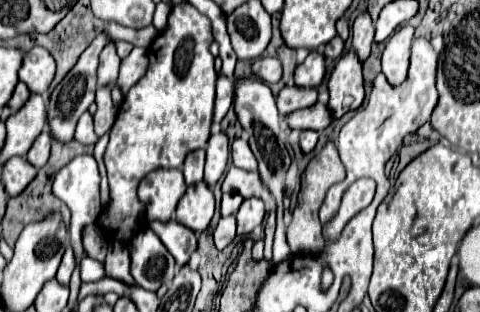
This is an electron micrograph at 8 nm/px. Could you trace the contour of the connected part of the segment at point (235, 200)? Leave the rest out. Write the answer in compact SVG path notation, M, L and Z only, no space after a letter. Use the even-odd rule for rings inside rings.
M224 194L222 196L222 216L230 216L230 214L236 214L238 212L238 206L242 204L242 196L240 194Z

